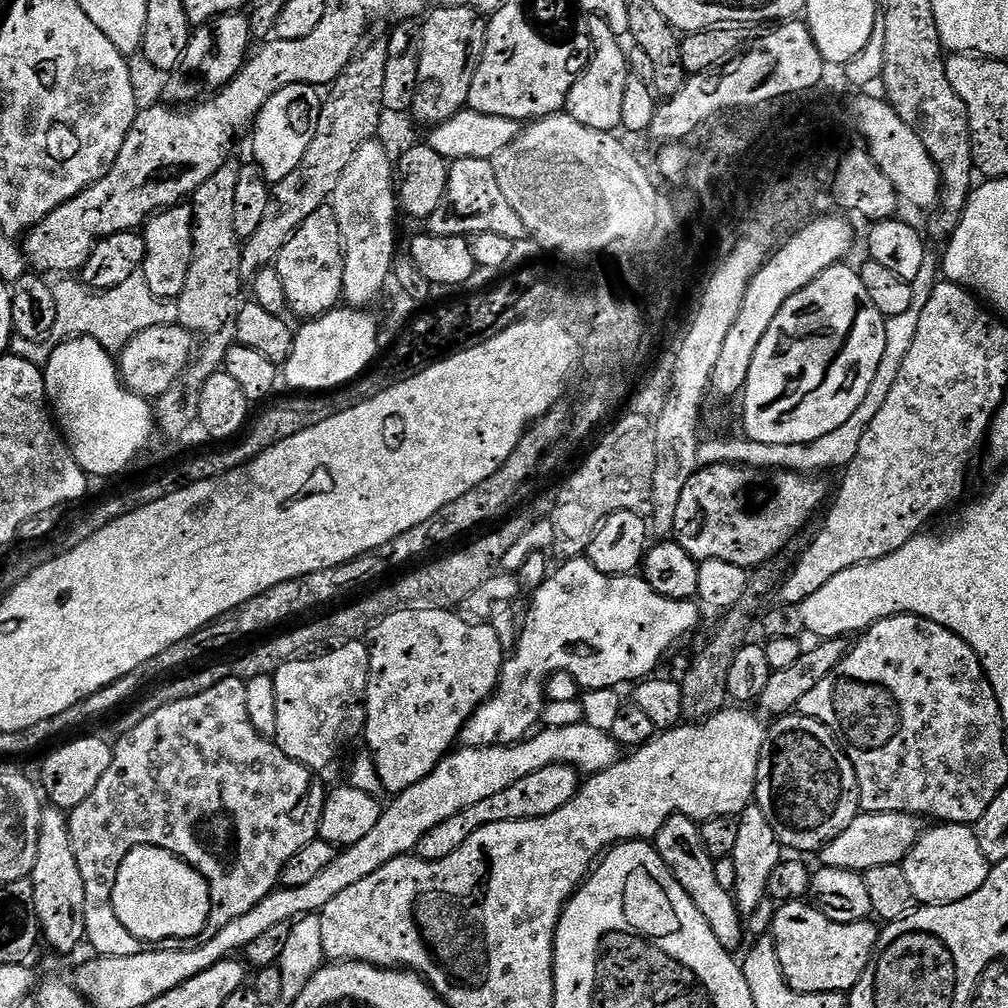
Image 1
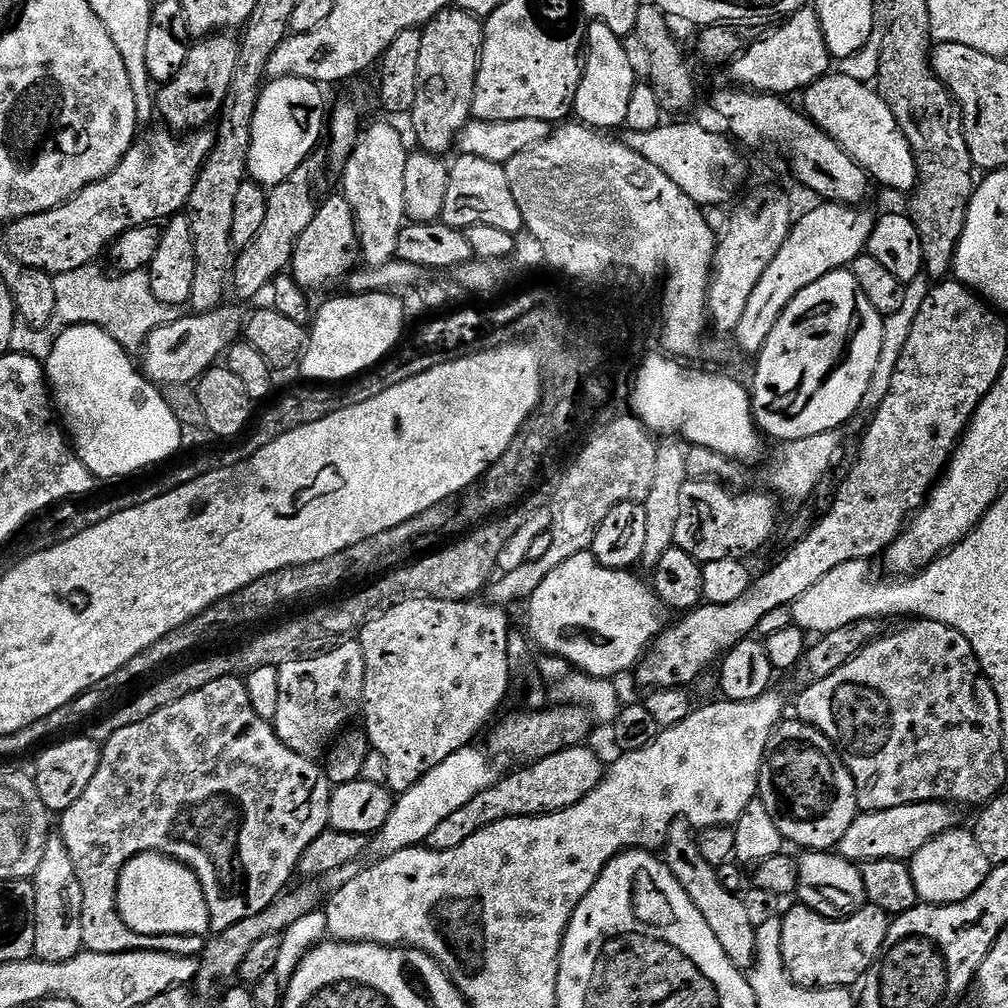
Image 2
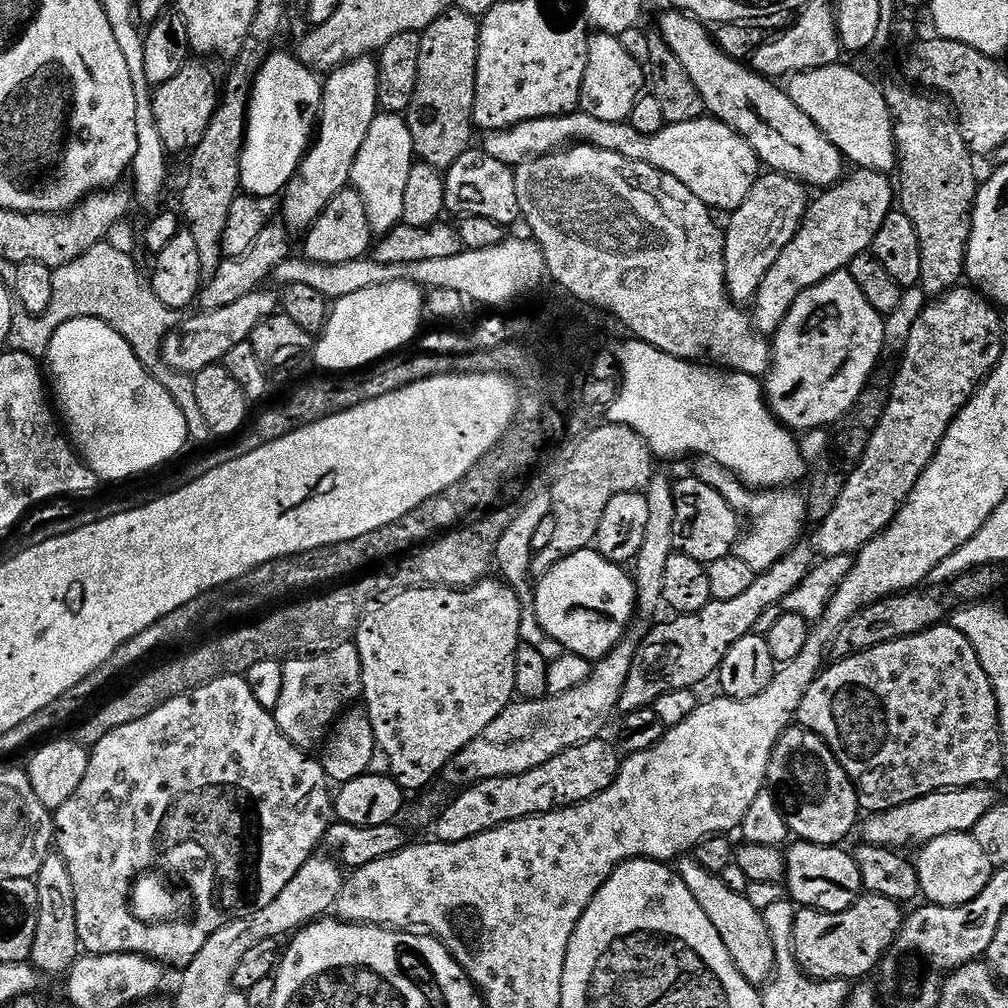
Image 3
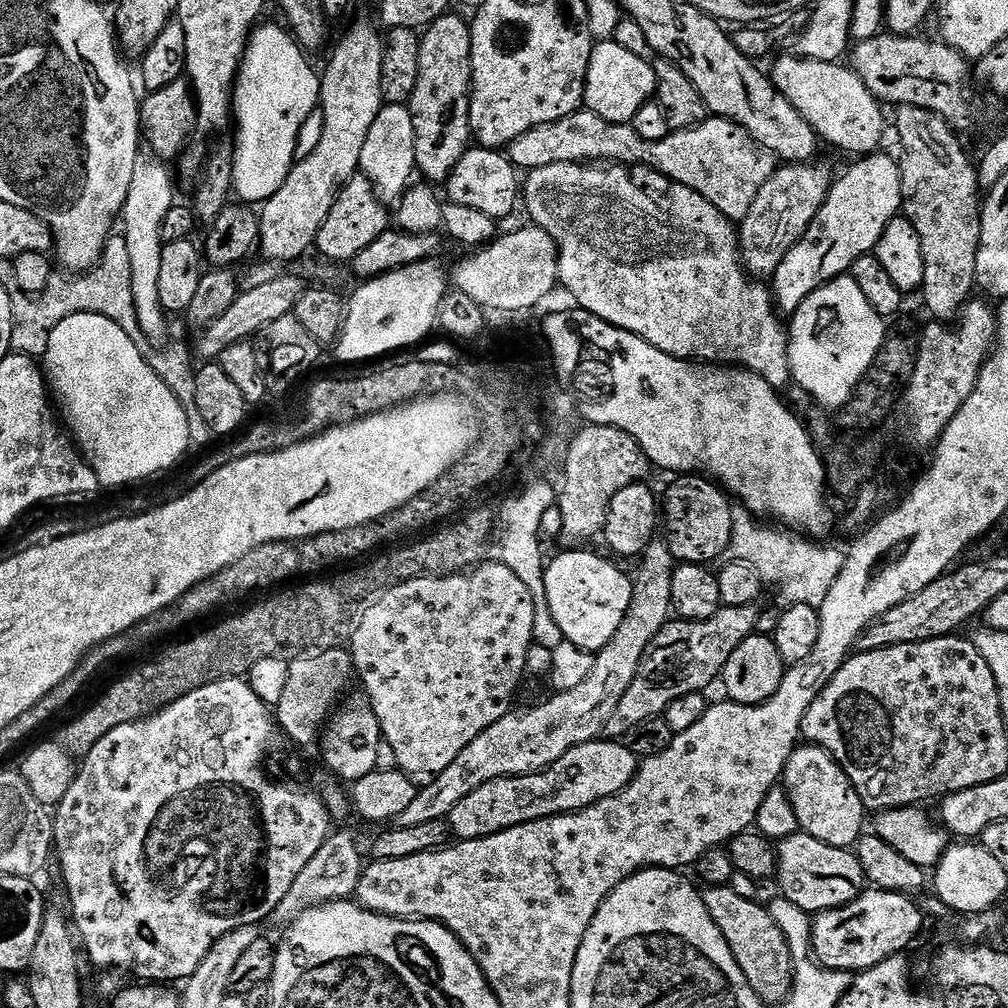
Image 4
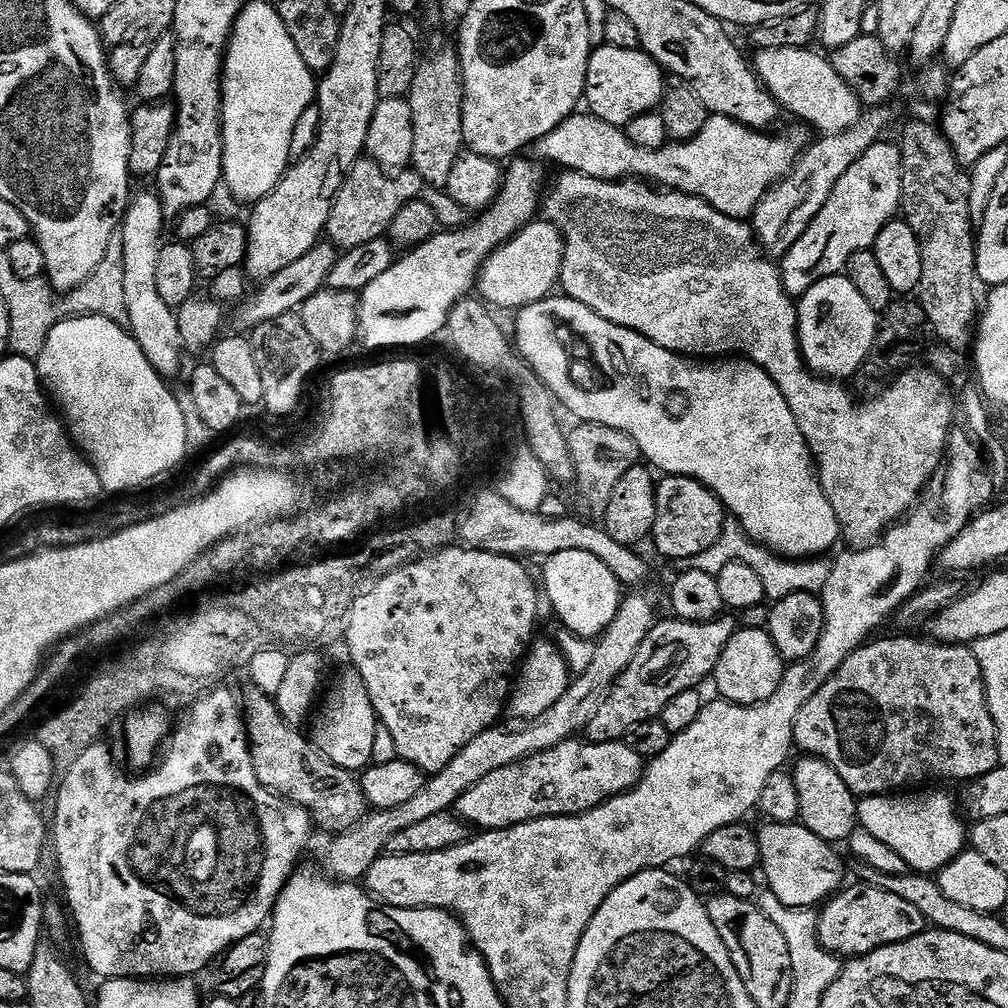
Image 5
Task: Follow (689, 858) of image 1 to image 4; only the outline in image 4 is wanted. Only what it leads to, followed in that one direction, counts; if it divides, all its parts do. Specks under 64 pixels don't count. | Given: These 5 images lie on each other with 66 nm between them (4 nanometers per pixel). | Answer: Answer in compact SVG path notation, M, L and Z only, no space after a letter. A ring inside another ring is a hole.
M729 886L703 889L704 905L718 930L722 930L722 938L730 946L734 954L734 962L744 976L744 983L765 1005L777 1005L791 991L792 954L786 937L767 907L758 904L755 899L747 900L734 894Z

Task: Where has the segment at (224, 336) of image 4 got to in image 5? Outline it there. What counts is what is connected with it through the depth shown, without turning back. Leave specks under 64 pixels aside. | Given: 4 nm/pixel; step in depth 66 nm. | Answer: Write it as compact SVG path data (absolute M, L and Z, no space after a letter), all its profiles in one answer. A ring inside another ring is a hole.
M321 242L315 244L308 253L298 262L290 262L278 274L274 274L270 279L263 281L256 292L256 297L245 299L239 305L241 307L236 312L236 317L231 317L230 324L233 324L235 331L240 334L251 333L252 329L262 326L262 322L270 322L270 318L282 318L282 314L296 312L314 294L318 294L328 283L330 270L334 270L338 249L330 243Z

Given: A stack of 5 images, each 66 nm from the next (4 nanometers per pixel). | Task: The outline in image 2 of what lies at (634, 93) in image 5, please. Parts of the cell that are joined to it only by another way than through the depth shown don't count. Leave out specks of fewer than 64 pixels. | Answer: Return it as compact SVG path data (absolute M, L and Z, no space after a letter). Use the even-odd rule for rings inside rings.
M602 22L589 23L586 28L584 73L574 98L575 119L593 130L623 129L630 106L630 94L634 94L637 83L638 77L626 58L622 37L614 34L614 30Z

